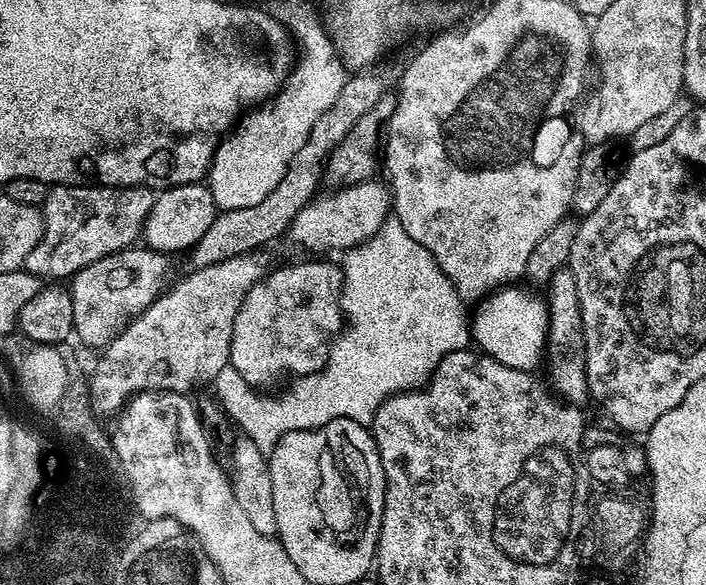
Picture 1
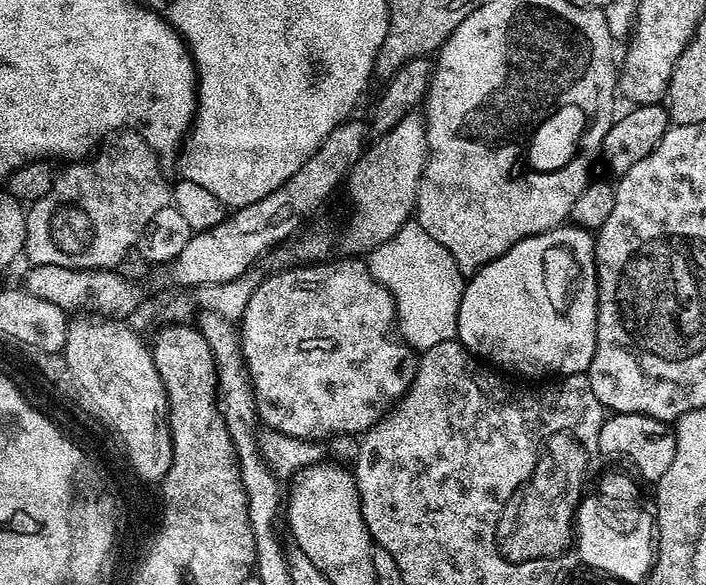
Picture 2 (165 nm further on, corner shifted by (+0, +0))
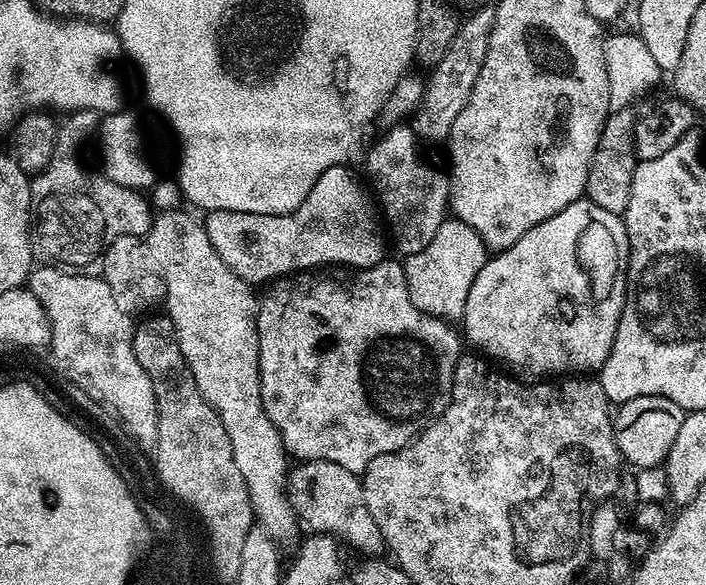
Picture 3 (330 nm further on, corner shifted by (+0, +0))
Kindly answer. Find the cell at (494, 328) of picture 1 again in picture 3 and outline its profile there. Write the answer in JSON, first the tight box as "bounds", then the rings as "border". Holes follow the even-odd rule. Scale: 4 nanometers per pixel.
{"bounds":[462,198,628,378],"border":[[[586,198],[578,199],[570,206],[566,206],[566,210],[554,214],[554,218],[546,218],[546,222],[538,222],[538,226],[534,226],[534,230],[526,230],[526,234],[522,234],[522,238],[518,238],[518,242],[514,242],[514,246],[495,253],[484,263],[482,270],[478,270],[478,278],[474,278],[474,286],[470,286],[470,294],[466,294],[466,310],[462,317],[463,335],[466,337],[467,343],[469,340],[477,348],[473,348],[477,353],[483,354],[493,361],[501,360],[502,363],[509,364],[513,368],[509,368],[513,373],[524,378],[560,378],[565,374],[599,373],[600,367],[604,365],[614,346],[614,334],[618,330],[618,322],[624,309],[627,259],[628,235],[623,219],[615,212],[602,210],[602,206],[594,206],[594,202],[590,202]]]}

